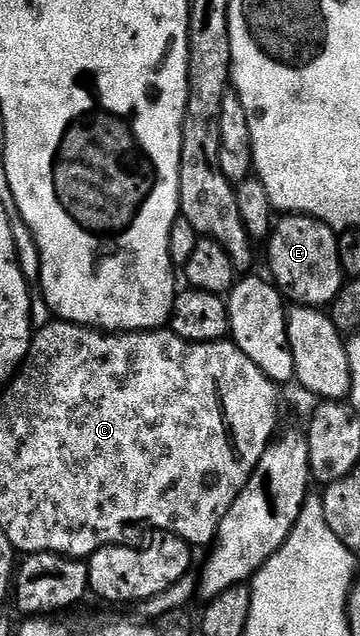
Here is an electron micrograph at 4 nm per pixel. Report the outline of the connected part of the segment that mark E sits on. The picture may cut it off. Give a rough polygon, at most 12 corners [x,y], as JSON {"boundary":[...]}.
{"boundary":[[275,222],[269,274],[287,300],[322,309],[344,276],[333,227]]}

